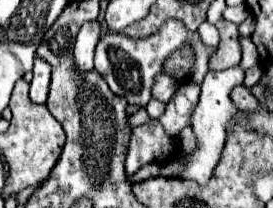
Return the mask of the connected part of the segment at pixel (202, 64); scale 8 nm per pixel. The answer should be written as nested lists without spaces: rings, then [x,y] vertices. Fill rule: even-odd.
[[[165,20],[163,26],[147,36],[147,38],[129,38],[125,34],[115,34],[109,32],[105,34],[95,50],[95,70],[105,78],[105,82],[109,84],[109,88],[117,94],[123,96],[129,104],[139,104],[139,106],[147,106],[147,102],[151,100],[151,86],[155,82],[155,76],[165,74],[165,60],[175,52],[185,48],[185,44],[193,50],[195,54],[195,62],[191,66],[191,80],[195,80],[197,84],[203,82],[203,76],[209,70],[209,60],[215,54],[215,48],[207,48],[201,40],[197,32],[189,32],[185,28],[183,22],[179,20]]]

